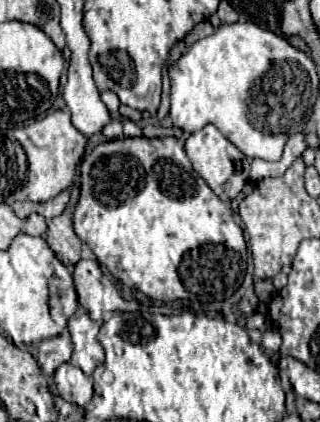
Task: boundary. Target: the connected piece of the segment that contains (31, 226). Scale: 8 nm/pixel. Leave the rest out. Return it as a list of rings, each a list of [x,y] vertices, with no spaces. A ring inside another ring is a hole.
[[[39,213],[29,215],[29,217],[25,219],[25,227],[23,227],[23,231],[25,231],[27,235],[39,235],[39,237],[43,237],[45,231],[47,231],[45,217],[41,217]]]

